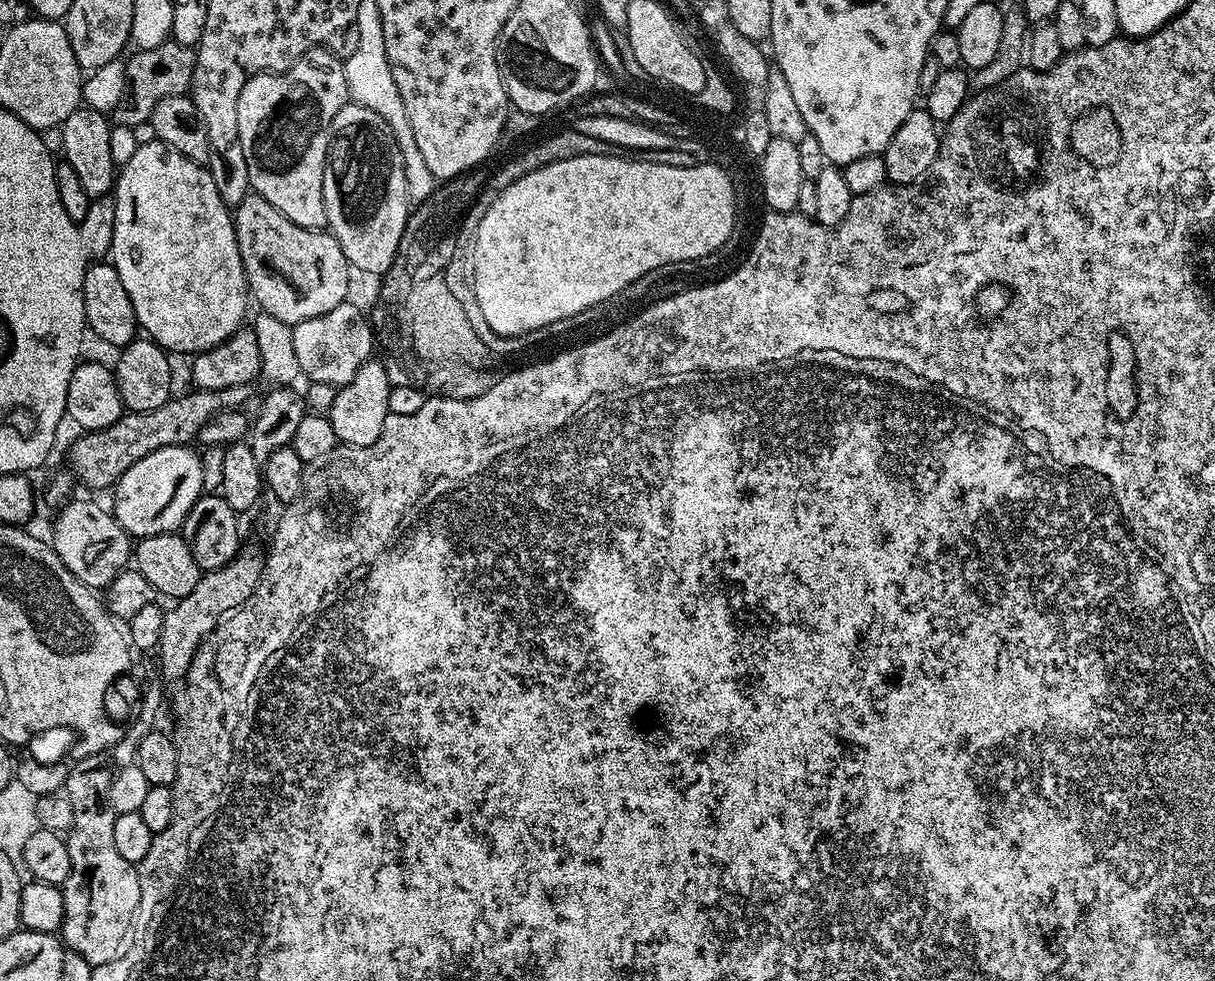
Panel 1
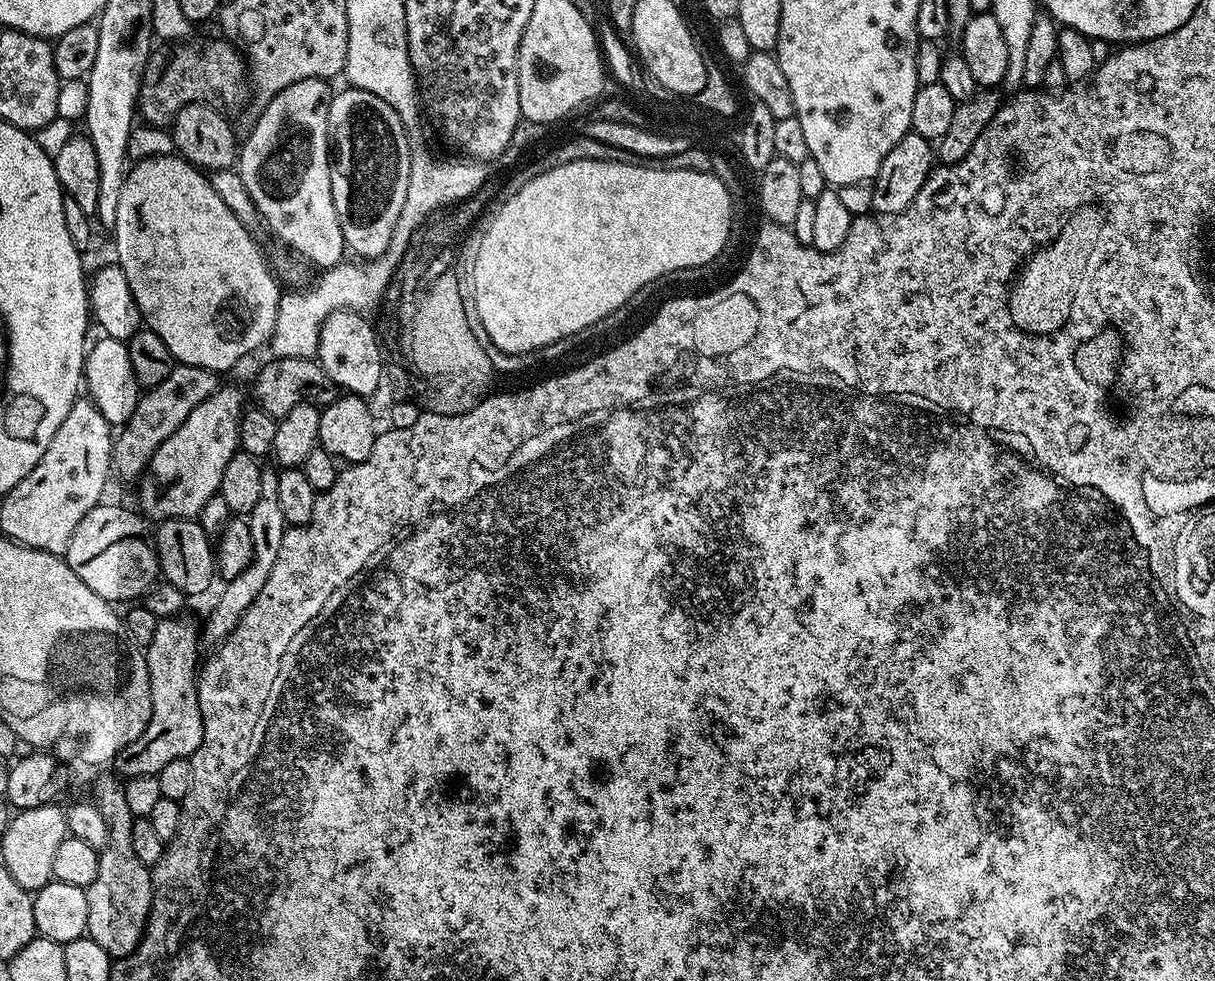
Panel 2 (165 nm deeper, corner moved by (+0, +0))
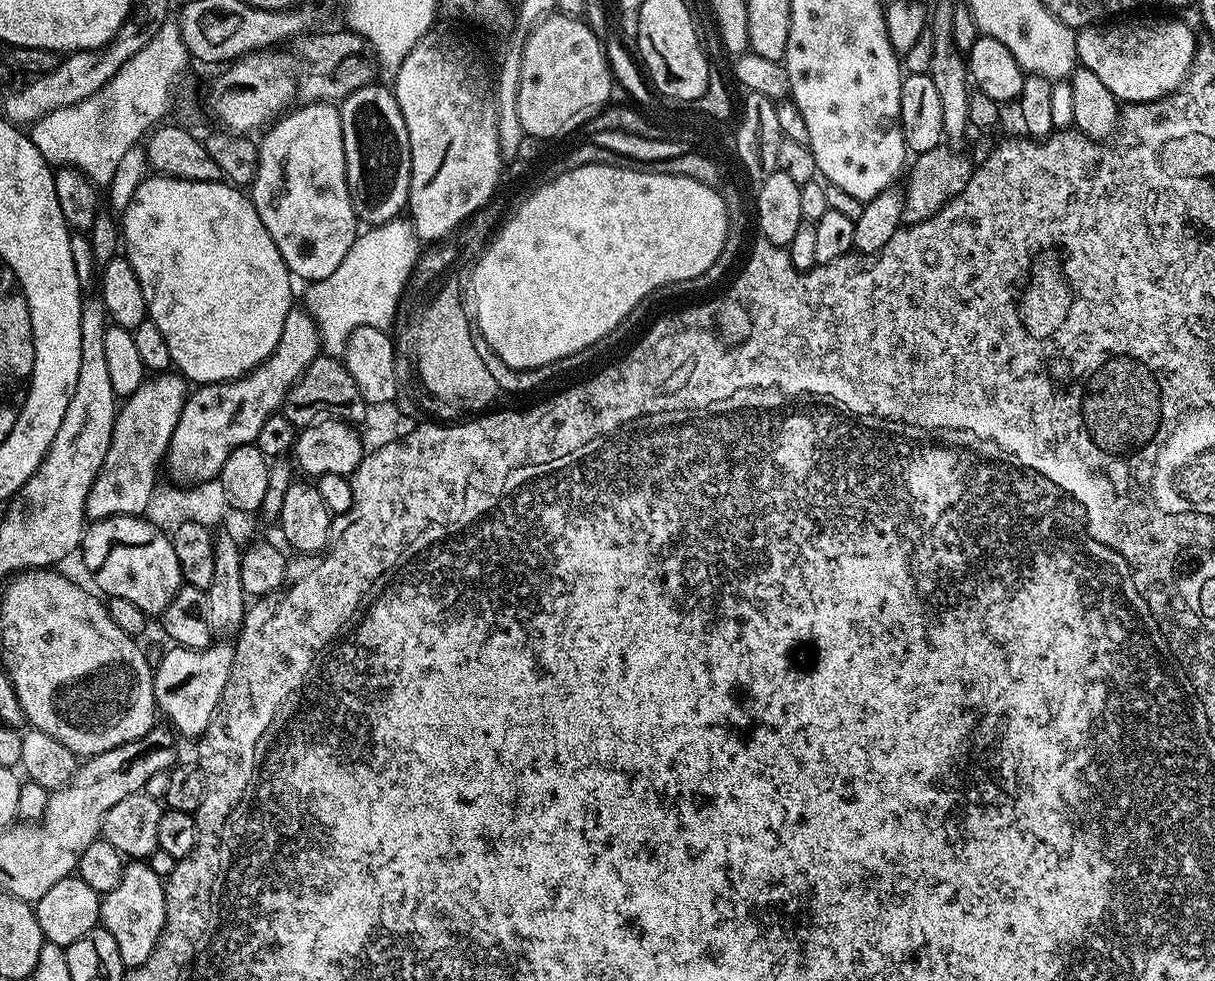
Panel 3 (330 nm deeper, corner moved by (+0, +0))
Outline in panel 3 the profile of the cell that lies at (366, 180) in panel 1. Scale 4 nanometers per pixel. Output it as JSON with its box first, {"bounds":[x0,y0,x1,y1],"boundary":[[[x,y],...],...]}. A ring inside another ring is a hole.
{"bounds":[338,82,411,226],"boundary":[[[373,82],[354,90],[354,94],[339,101],[338,107],[346,154],[346,178],[357,221],[364,226],[375,226],[397,219],[408,203],[411,154],[406,122],[393,96],[393,89]]]}

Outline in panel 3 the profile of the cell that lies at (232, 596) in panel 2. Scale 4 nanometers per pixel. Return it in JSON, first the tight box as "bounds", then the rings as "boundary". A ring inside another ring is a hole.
{"bounds":[152,642,234,738],"boundary":[[[213,642],[202,650],[179,646],[169,649],[161,658],[160,665],[157,663],[154,668],[152,685],[156,695],[156,707],[176,723],[175,731],[181,737],[184,735],[199,738],[203,736],[208,723],[216,714],[217,706],[220,705],[222,690],[230,678],[234,647],[231,643]]]}

